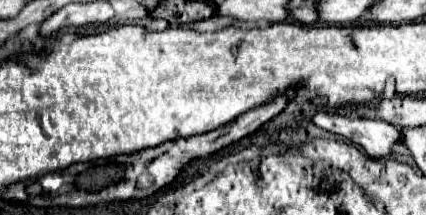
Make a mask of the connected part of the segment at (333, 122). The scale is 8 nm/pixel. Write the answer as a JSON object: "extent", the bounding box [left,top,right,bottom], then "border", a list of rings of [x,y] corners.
{"extent":[311,112,399,158],"border":[[[317,112],[311,122],[327,132],[343,136],[345,140],[363,146],[363,150],[373,158],[383,158],[391,154],[391,148],[399,144],[399,128],[387,124],[383,120],[367,120],[367,118],[351,118],[345,114]]]}

